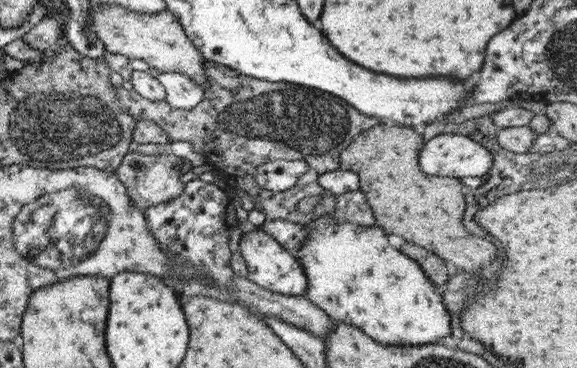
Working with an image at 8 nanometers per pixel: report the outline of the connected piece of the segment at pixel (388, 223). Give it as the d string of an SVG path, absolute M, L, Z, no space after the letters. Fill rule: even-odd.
M382 121L379 125L357 134L349 146L339 152L338 168L357 174L358 190L365 195L367 205L375 217L376 226L383 229L385 234L401 236L406 242L425 248L443 261L451 262L463 272L485 272L489 268L487 264L495 258L497 250L491 242L467 233L467 229L463 227L461 216L465 209L465 188L460 179L429 176L421 171L417 158L423 144L423 138L416 133L416 129Z

